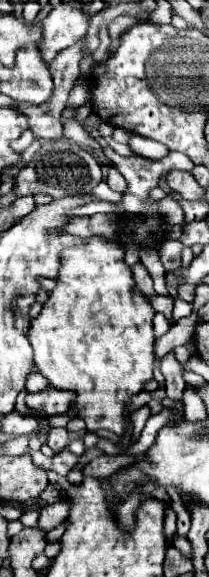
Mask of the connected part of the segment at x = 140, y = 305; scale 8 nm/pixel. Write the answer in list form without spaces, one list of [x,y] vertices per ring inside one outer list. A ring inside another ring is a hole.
[[[90,238],[88,244],[80,246],[80,248],[68,248],[62,254],[62,266],[60,266],[60,274],[56,278],[58,286],[50,292],[48,302],[44,304],[42,312],[38,318],[32,320],[30,332],[28,332],[28,340],[34,348],[34,364],[38,368],[38,372],[50,382],[50,386],[58,388],[58,390],[70,390],[76,394],[76,400],[72,404],[72,410],[78,412],[78,416],[86,422],[86,430],[88,432],[98,432],[98,430],[108,430],[112,434],[116,434],[118,438],[126,436],[126,428],[128,428],[128,420],[126,420],[126,404],[128,400],[142,392],[144,386],[152,380],[152,370],[154,370],[154,354],[152,354],[152,346],[154,346],[154,328],[152,328],[152,318],[154,318],[154,310],[150,306],[150,302],[136,290],[134,278],[132,278],[132,270],[124,264],[124,248],[116,246],[114,242],[106,242],[102,238]]]

